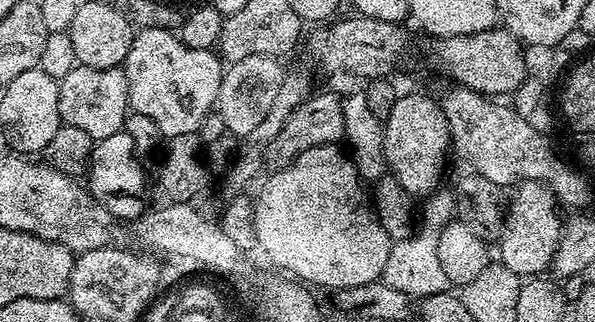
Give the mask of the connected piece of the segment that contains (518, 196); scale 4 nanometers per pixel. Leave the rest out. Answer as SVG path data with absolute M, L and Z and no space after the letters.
M526 180L511 193L506 204L504 225L500 228L499 263L505 264L521 278L536 278L549 271L556 247L560 241L562 227L561 209L556 202L556 195L545 184L536 180Z

